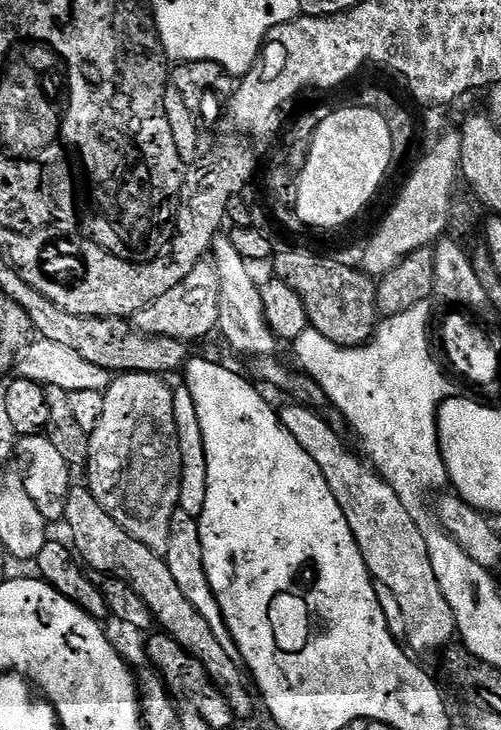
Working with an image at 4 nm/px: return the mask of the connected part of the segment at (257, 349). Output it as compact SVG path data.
M229 235L216 236L212 243L212 263L218 274L220 283L220 322L219 335L224 335L224 340L236 352L251 358L268 358L273 355L278 347L276 336L266 322L266 314L262 306L260 284L252 277L250 264L242 258L231 244Z

